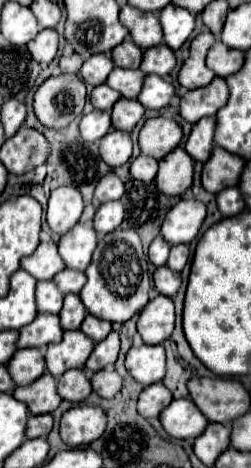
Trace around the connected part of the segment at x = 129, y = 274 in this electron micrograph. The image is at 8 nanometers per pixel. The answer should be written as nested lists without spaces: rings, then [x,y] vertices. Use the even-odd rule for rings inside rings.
[[[117,229],[99,239],[97,249],[93,253],[93,261],[87,267],[87,283],[81,289],[79,297],[87,311],[99,319],[107,319],[111,323],[125,323],[135,313],[139,313],[149,303],[151,277],[147,269],[147,255],[143,253],[141,239],[133,229]]]

